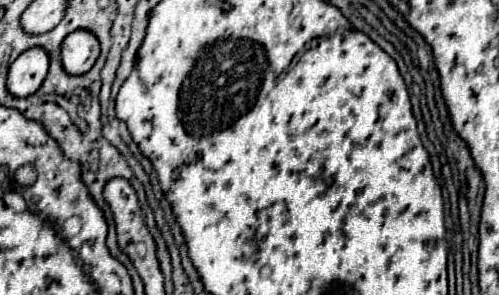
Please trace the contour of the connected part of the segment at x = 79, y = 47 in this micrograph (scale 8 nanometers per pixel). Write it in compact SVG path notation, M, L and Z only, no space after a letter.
M70 32L60 48L62 66L68 74L84 74L92 68L100 54L100 44L90 32Z

